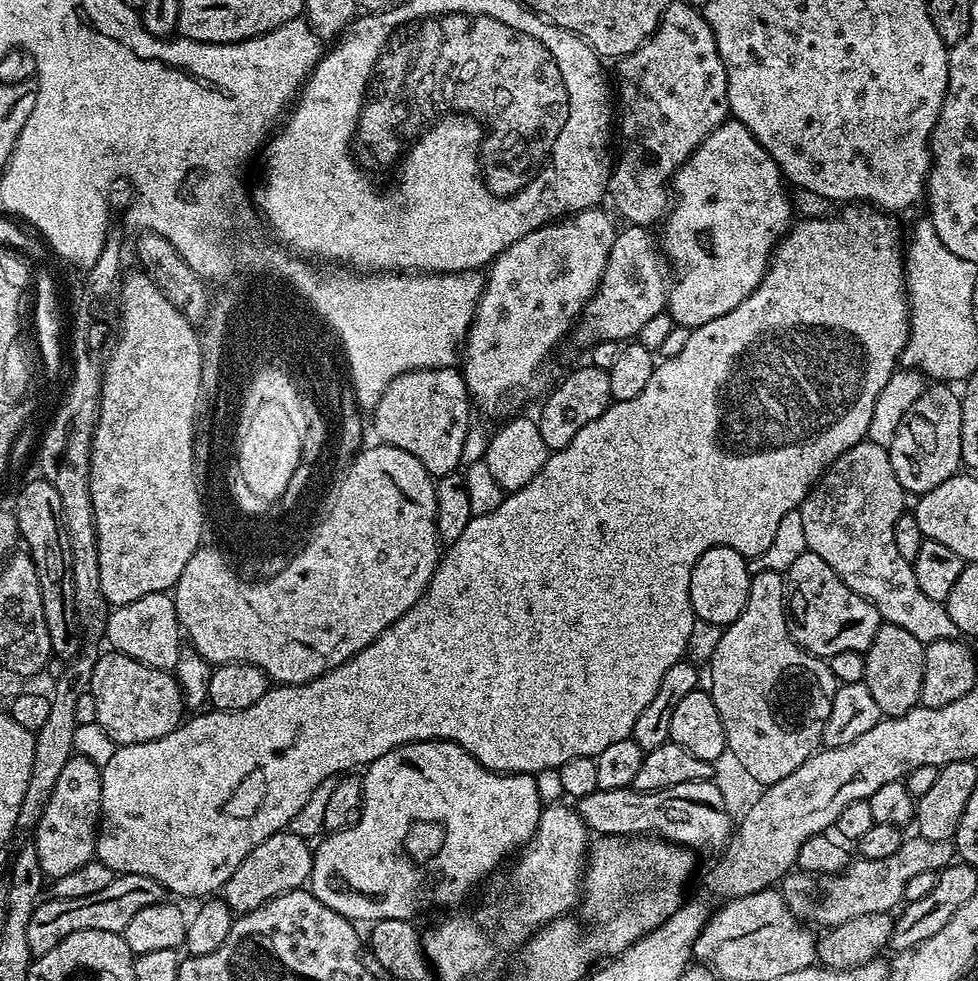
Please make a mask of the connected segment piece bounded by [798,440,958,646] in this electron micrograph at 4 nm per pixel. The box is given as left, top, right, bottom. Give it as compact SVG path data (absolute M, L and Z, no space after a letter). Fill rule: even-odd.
M869 440L860 441L852 446L850 450L844 451L827 468L823 475L820 476L820 479L813 484L811 491L808 492L807 497L800 505L798 511L802 514L802 527L805 530L806 546L809 552L818 554L818 558L822 558L822 562L826 562L826 566L830 566L830 570L834 570L834 574L838 574L838 578L842 578L842 582L846 582L846 586L850 586L850 590L854 590L854 594L858 594L862 598L869 600L878 610L883 623L902 626L902 630L914 634L914 638L918 638L918 642L922 642L926 646L933 644L935 640L957 639L958 633L956 627L954 626L954 622L950 622L950 614L946 614L943 603L934 598L926 598L926 594L922 594L922 586L918 586L918 578L914 578L912 562L906 558L902 558L902 554L898 551L898 546L894 543L894 524L904 514L904 499L906 499L906 493L901 483L898 482L897 475L894 474L893 464L890 462L887 447Z

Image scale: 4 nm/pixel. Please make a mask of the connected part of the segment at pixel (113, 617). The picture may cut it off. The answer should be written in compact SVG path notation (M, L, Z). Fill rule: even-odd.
M155 592L129 604L115 605L108 613L103 639L111 651L126 654L126 658L134 658L134 662L142 662L151 668L172 672L178 666L182 647L182 629L175 599L168 592Z

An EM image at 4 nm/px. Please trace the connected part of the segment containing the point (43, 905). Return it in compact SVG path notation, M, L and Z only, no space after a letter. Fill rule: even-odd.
M120 874L110 882L110 886L106 886L106 890L90 894L90 898L48 898L37 904L26 926L26 942L30 942L33 957L38 957L46 954L46 950L54 950L54 946L58 946L62 938L78 930L123 933L124 927L130 922L130 918L134 918L134 914L138 914L138 910L146 910L146 906L161 903L165 896L164 887L154 882L154 878L146 878L142 874Z

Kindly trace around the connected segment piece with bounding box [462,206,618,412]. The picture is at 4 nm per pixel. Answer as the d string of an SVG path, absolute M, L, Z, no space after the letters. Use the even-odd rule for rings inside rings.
M600 206L587 208L581 212L573 212L551 224L543 224L538 230L526 234L526 238L518 238L518 242L514 242L514 246L510 246L502 254L498 254L496 259L492 261L486 272L484 292L476 304L476 313L474 314L472 324L468 328L467 337L462 345L462 364L464 360L462 375L464 384L468 387L468 395L471 403L475 405L475 407L477 404L484 412L494 411L496 403L498 403L507 392L512 392L515 388L520 388L523 384L528 384L535 378L536 371L543 366L544 359L555 350L556 343L558 343L568 331L568 335L573 331L580 313L583 312L584 307L588 305L588 299L596 293L596 287L600 285L600 279L606 266L606 258L610 258L610 246L614 246L614 238L618 231L617 225L612 225L611 218L608 217L602 209L603 207Z

